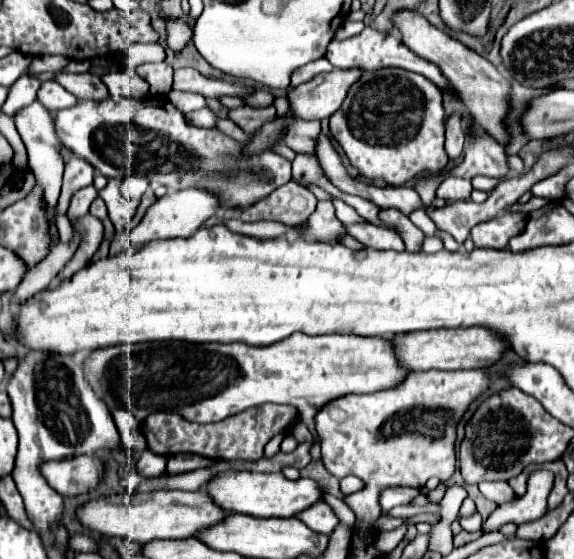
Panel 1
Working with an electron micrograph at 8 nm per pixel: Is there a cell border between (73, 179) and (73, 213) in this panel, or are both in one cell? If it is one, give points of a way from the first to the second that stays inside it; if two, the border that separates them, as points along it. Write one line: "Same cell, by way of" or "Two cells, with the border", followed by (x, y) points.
Two cells, with the border (67, 216), (67, 211), (70, 205), (70, 198), (73, 198), (73, 195), (78, 190), (84, 189), (88, 186), (93, 186)

